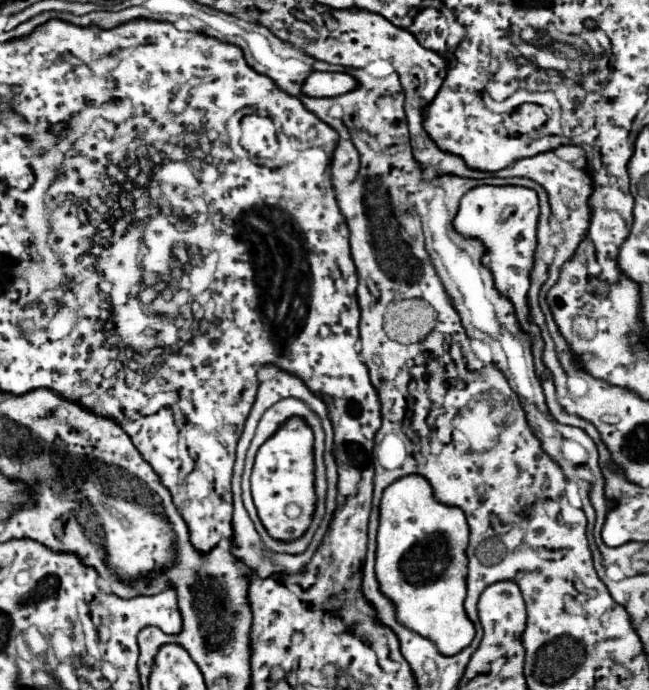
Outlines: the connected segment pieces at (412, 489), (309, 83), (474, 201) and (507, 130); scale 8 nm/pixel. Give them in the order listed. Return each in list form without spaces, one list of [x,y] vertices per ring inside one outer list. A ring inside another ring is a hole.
[[[420,475],[394,481],[382,495],[376,547],[380,591],[394,603],[396,619],[430,639],[446,657],[460,653],[474,639],[474,625],[464,611],[468,533],[464,513],[438,503],[430,483]]]
[[[312,71],[302,83],[302,93],[308,97],[336,97],[356,89],[358,83],[348,73]]]
[[[480,185],[470,189],[460,199],[460,209],[452,221],[456,233],[464,237],[478,239],[486,251],[482,255],[482,265],[490,269],[494,277],[494,285],[500,295],[510,299],[514,305],[520,329],[532,337],[532,355],[536,365],[536,375],[542,383],[546,403],[556,401],[556,387],[552,381],[550,371],[542,363],[542,347],[544,341],[540,337],[540,329],[530,321],[530,309],[526,303],[526,293],[530,287],[530,269],[534,263],[534,247],[536,247],[536,223],[538,223],[538,197],[534,191],[526,187],[492,187],[492,185]]]
[[[437,94],[432,103],[428,103],[422,109],[422,117],[430,119],[430,127],[424,127],[424,131],[430,135],[430,139],[436,143],[438,149],[462,157],[470,169],[486,173],[500,171],[516,159],[554,151],[556,147],[570,143],[568,137],[544,137],[540,141],[532,141],[526,135],[532,129],[540,129],[550,119],[550,111],[546,107],[531,103],[523,104],[517,110],[510,115],[496,115],[484,105],[482,95],[462,101],[462,99],[446,99],[446,95]],[[434,119],[438,119],[438,127],[434,127]],[[512,129],[522,131],[522,137],[512,137],[510,135]]]

